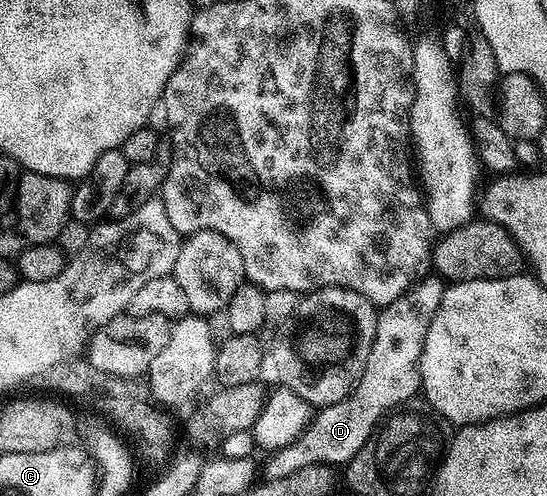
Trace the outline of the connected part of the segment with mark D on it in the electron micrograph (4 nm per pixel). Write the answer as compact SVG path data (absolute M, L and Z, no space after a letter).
M426 274L379 311L372 354L368 354L368 362L354 391L340 402L315 411L310 424L292 443L267 455L267 477L294 474L302 467L313 464L349 464L354 455L370 443L371 434L390 409L419 395L422 379L418 373L418 360L422 356L428 326L432 326L432 318L442 301L443 291L442 277Z

